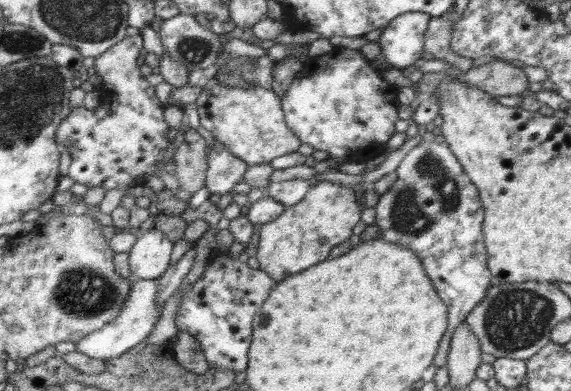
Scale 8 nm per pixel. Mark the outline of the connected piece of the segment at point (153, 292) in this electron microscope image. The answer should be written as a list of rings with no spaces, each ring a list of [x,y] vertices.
[[[132,279],[128,299],[122,306],[120,313],[112,321],[106,323],[102,329],[94,330],[81,337],[76,344],[76,350],[92,359],[106,361],[120,357],[132,347],[145,341],[154,329],[154,324],[163,308],[163,305],[159,305],[156,299],[158,286],[155,280]]]

